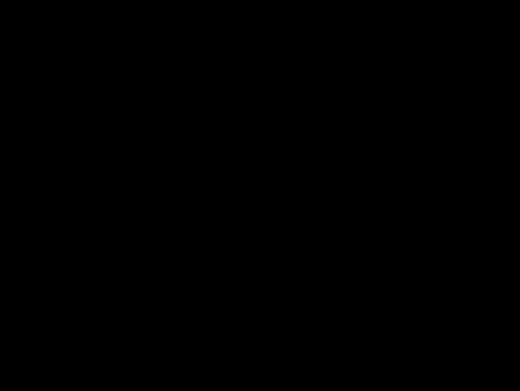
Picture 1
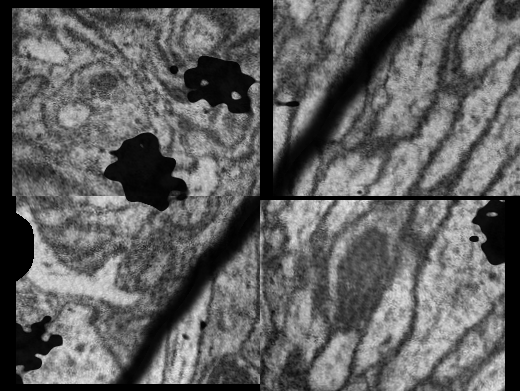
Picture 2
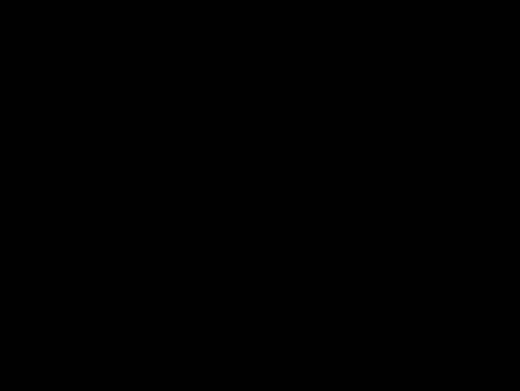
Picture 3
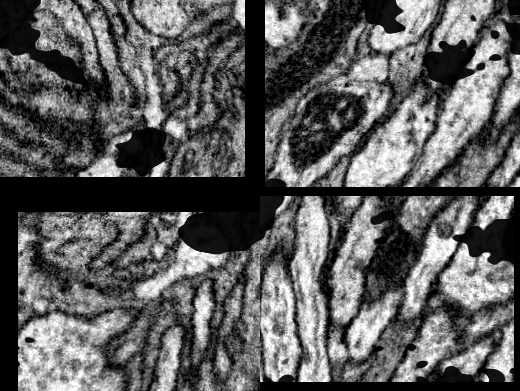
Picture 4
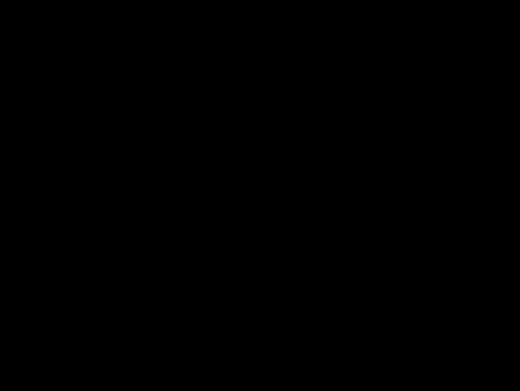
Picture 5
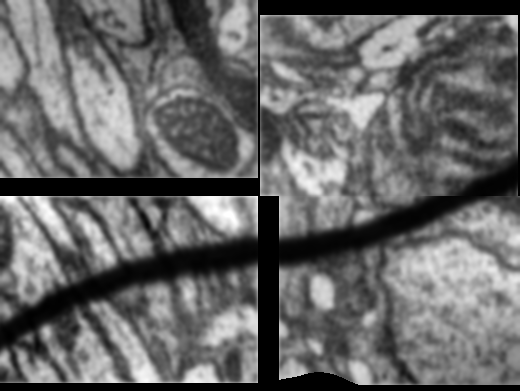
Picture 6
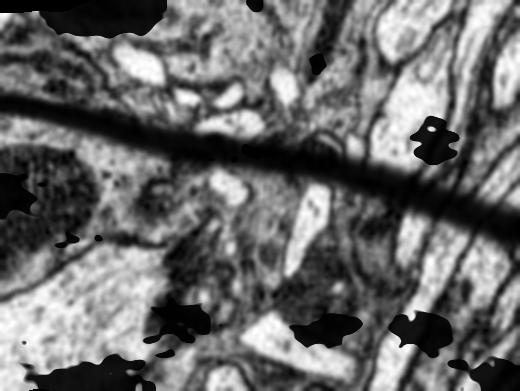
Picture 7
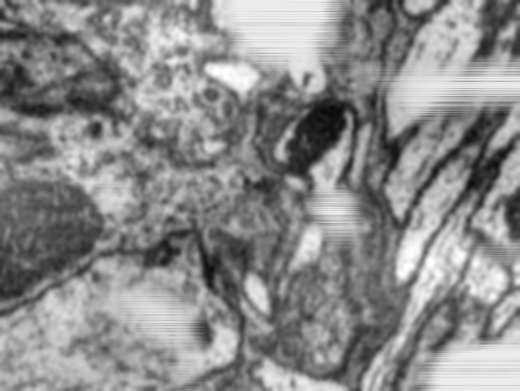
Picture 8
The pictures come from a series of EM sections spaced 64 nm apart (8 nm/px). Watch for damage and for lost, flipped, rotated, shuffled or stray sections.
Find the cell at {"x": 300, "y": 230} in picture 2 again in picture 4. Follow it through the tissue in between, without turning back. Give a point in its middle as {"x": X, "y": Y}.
{"x": 387, "y": 160}

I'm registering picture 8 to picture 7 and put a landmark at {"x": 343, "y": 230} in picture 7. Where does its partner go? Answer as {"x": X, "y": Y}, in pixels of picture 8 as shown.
{"x": 337, "y": 268}

